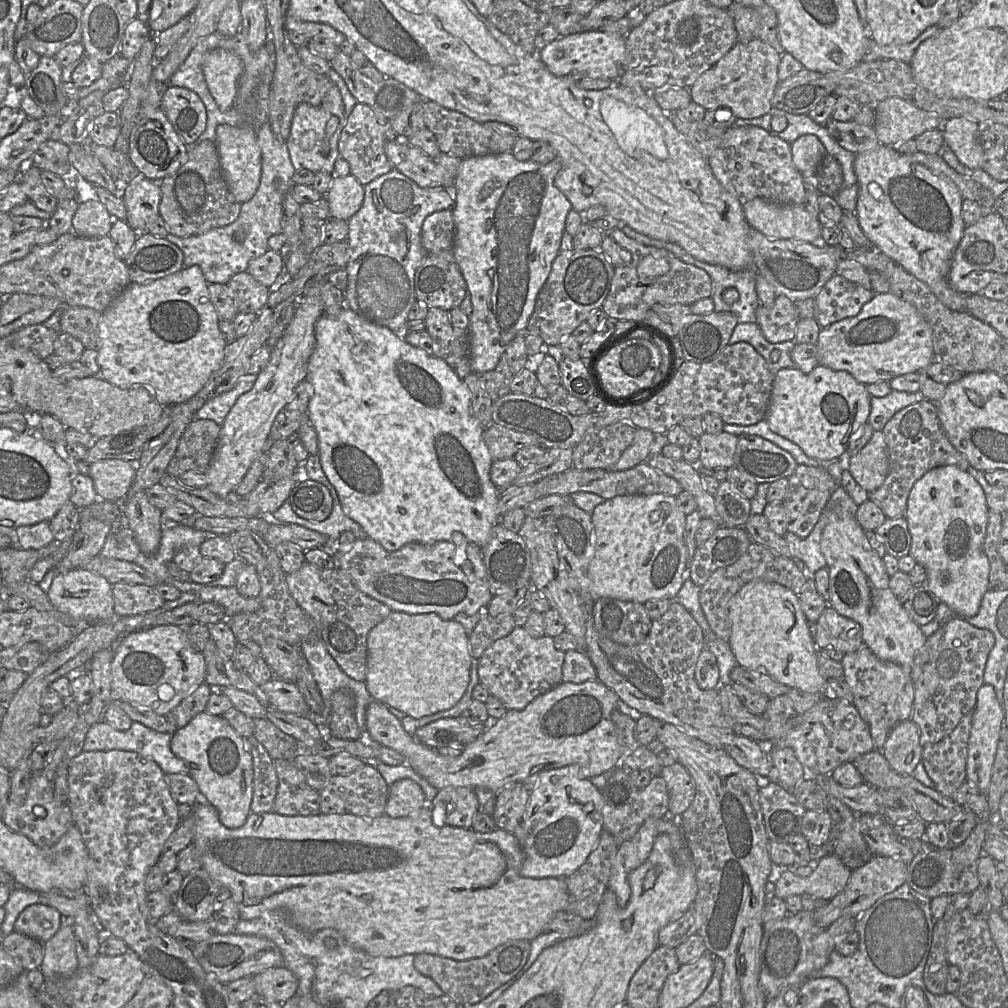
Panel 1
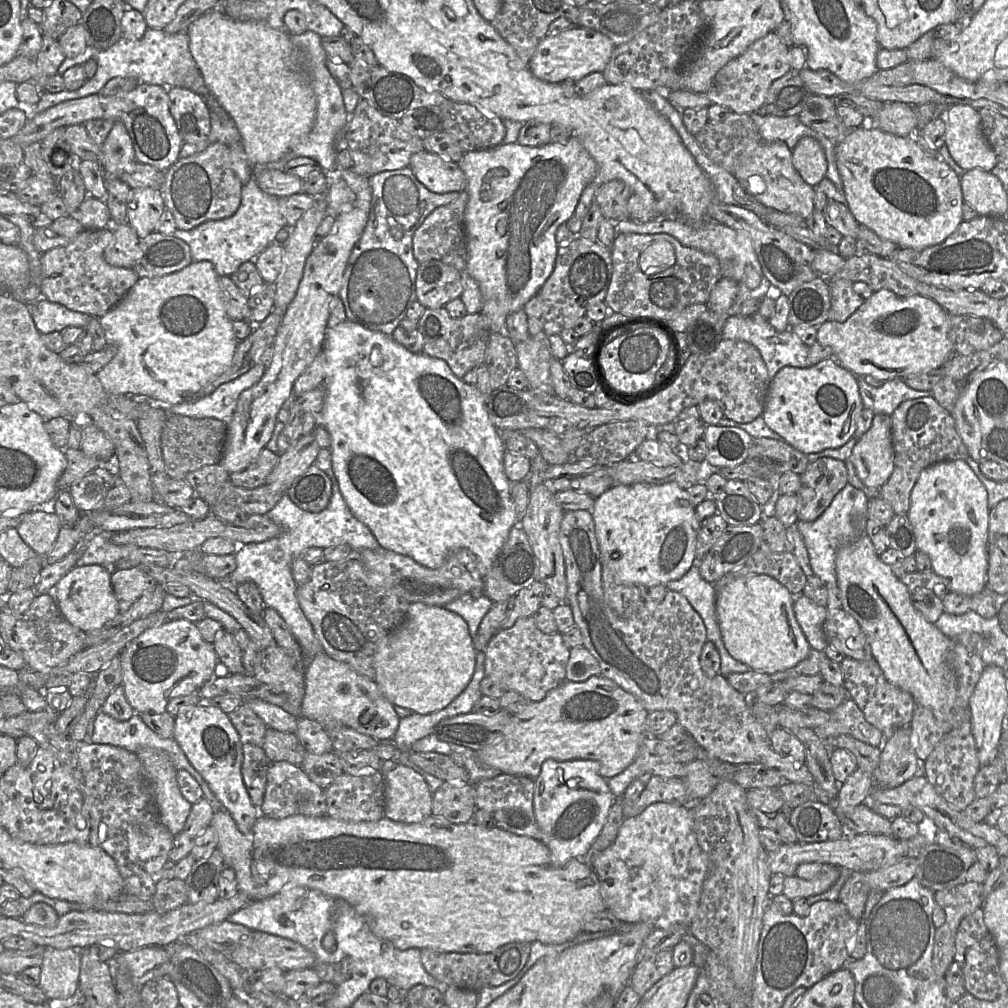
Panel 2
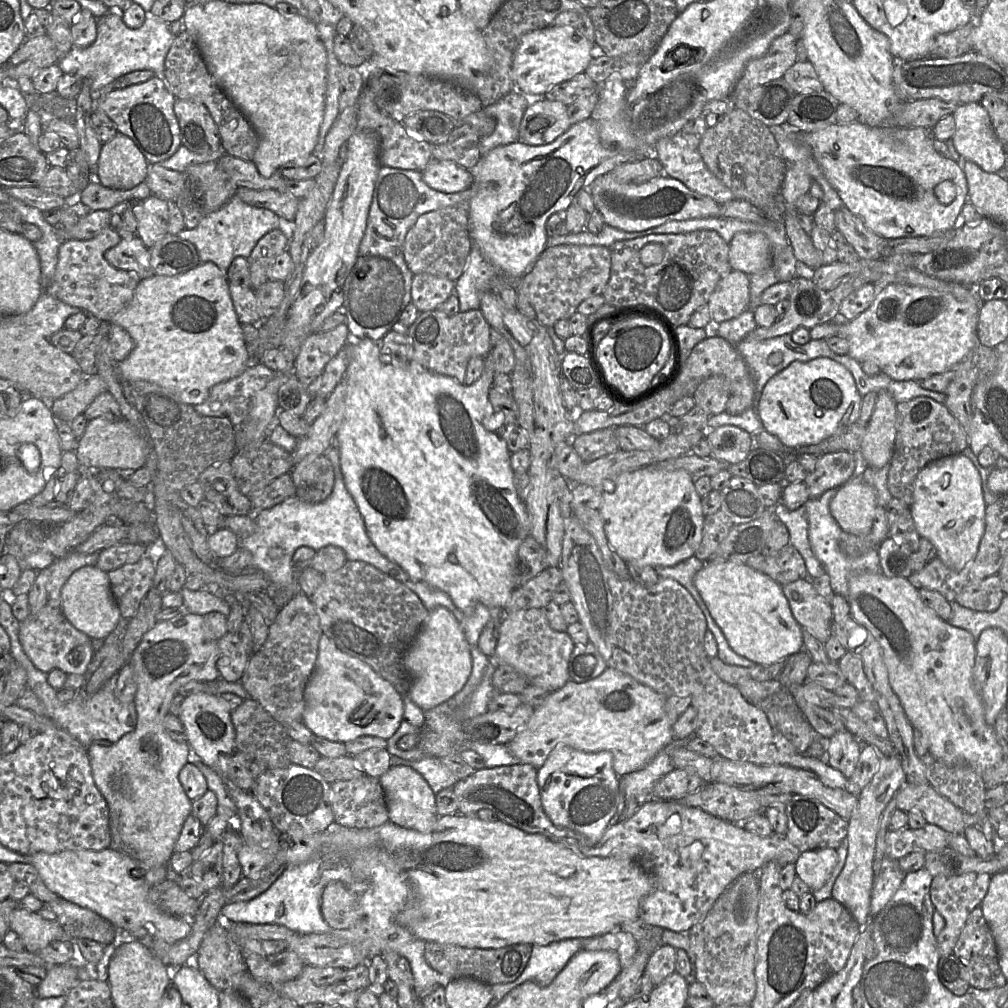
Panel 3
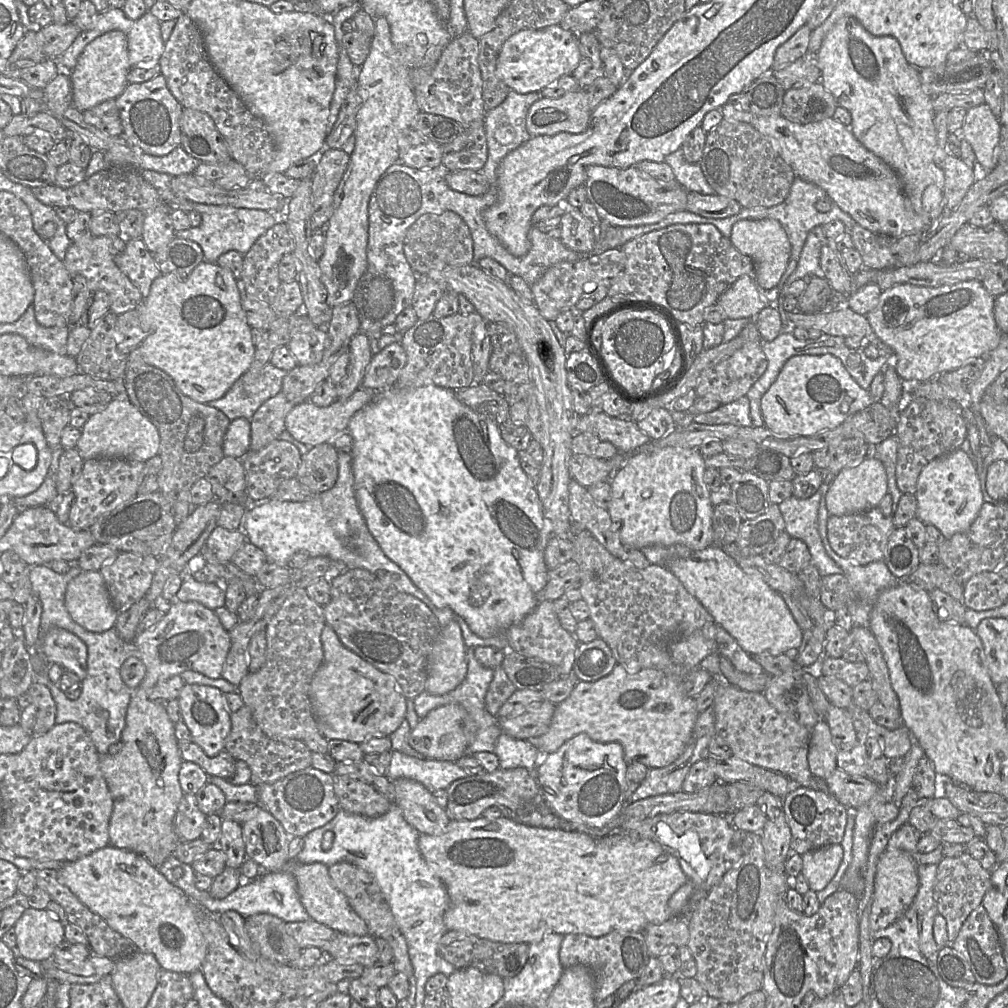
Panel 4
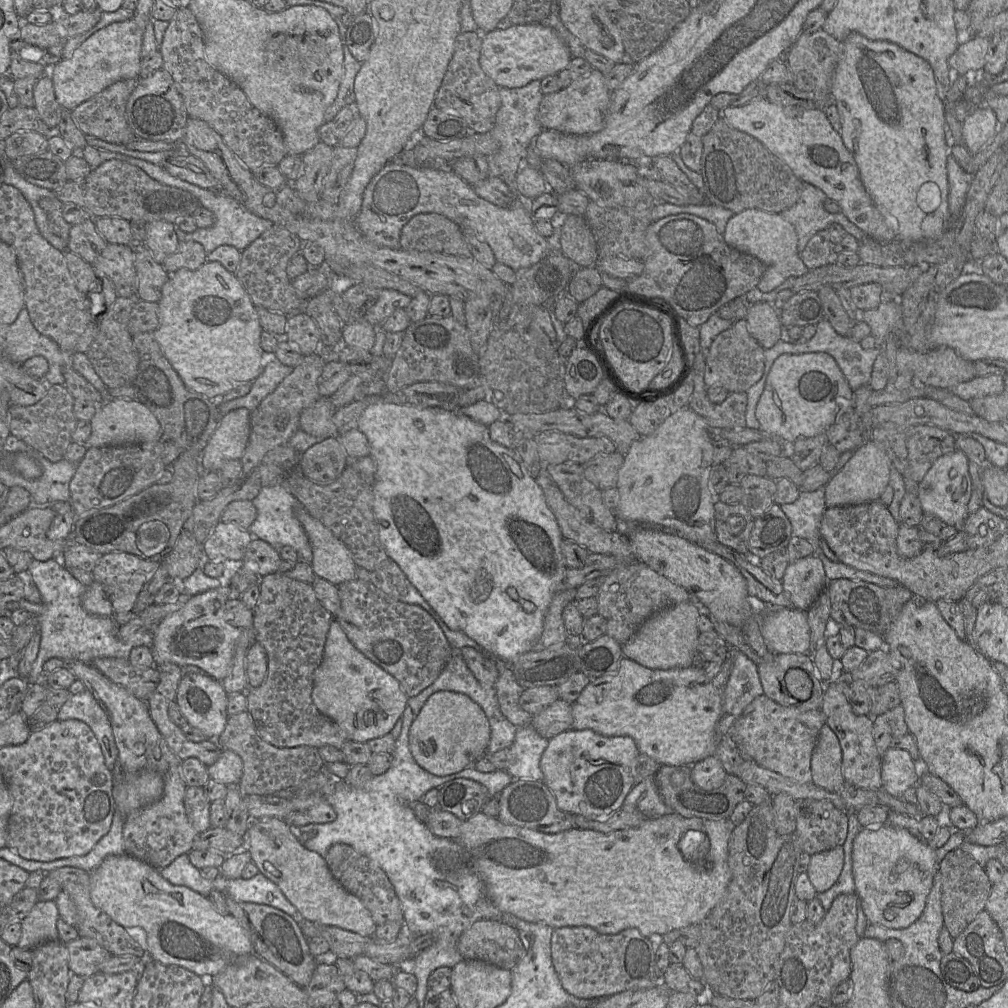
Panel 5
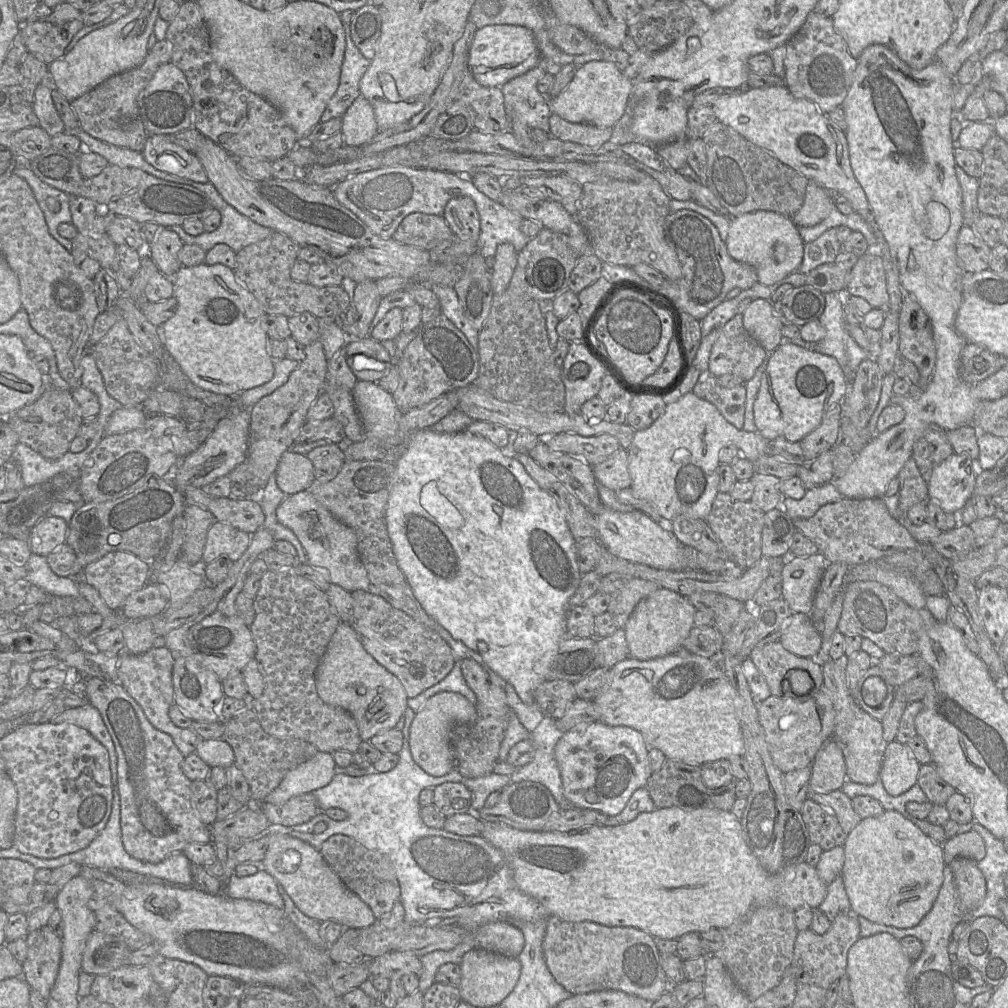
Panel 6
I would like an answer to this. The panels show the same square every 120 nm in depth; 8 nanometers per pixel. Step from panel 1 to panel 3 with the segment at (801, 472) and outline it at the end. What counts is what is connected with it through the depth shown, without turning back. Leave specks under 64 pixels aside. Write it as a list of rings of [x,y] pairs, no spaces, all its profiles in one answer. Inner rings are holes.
[[[836,451],[819,455],[815,469],[805,477],[810,498],[838,488],[853,476],[855,461],[852,452]]]

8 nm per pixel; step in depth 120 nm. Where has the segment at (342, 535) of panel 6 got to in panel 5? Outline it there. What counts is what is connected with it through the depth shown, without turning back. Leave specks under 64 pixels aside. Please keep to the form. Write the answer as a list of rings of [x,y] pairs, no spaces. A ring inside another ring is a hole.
[[[303,506],[295,509],[295,515],[309,539],[315,575],[336,586],[356,579],[357,565],[349,549]]]

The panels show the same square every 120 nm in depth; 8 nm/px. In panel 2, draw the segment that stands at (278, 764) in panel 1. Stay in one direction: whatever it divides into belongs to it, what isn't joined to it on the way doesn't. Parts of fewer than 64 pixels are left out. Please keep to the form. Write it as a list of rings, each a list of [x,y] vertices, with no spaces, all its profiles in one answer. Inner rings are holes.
[[[286,761],[270,763],[263,803],[258,809],[261,815],[273,819],[284,819],[292,815],[328,816],[324,790],[308,778],[301,766]]]

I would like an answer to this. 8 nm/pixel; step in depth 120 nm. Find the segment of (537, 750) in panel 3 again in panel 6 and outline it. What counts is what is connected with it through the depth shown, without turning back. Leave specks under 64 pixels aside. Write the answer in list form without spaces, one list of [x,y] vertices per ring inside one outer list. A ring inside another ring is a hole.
[[[681,647],[676,652],[659,658],[638,660],[628,657],[615,664],[615,666],[609,669],[607,681],[592,701],[597,709],[597,721],[609,726],[628,726],[637,730],[641,733],[649,748],[657,748],[661,750],[667,759],[701,766],[705,763],[712,763],[722,759],[728,760],[732,756],[743,756],[744,754],[745,748],[743,736],[734,706],[734,690],[726,678],[723,669],[715,659],[695,655],[685,648]]]

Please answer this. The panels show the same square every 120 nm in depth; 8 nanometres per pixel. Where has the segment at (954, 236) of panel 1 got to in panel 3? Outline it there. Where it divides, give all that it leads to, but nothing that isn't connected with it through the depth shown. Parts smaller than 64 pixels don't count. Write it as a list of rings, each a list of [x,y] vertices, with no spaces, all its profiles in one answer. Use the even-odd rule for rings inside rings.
[[[856,121],[835,123],[821,130],[804,133],[804,136],[813,158],[844,206],[875,234],[886,239],[919,237],[958,227],[963,206],[968,202],[966,175],[957,162],[934,149],[932,129],[894,125],[871,127]],[[946,180],[952,181],[956,188],[955,199],[950,204],[942,204],[935,195],[935,187]]]

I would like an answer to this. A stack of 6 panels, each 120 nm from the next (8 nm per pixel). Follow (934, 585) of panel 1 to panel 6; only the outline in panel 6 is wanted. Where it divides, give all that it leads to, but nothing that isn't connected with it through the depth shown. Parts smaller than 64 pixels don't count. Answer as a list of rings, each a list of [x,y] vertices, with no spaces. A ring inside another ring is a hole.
[[[953,453],[932,472],[928,485],[928,500],[938,504],[947,513],[958,513],[968,503],[973,494],[978,470],[967,455]]]

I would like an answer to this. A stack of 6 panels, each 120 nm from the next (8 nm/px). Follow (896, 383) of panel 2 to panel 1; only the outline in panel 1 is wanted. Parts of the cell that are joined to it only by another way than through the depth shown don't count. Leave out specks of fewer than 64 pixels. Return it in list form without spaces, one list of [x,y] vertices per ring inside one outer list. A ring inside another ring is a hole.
[[[892,390],[884,397],[871,396],[867,422],[873,431],[881,431],[896,412],[923,399],[921,392],[910,393],[897,390]]]

